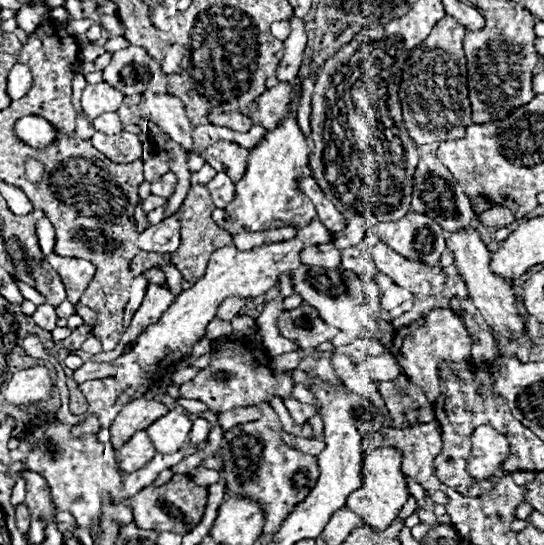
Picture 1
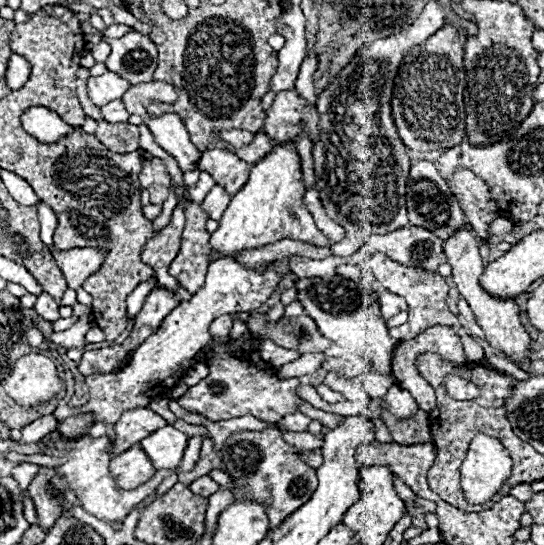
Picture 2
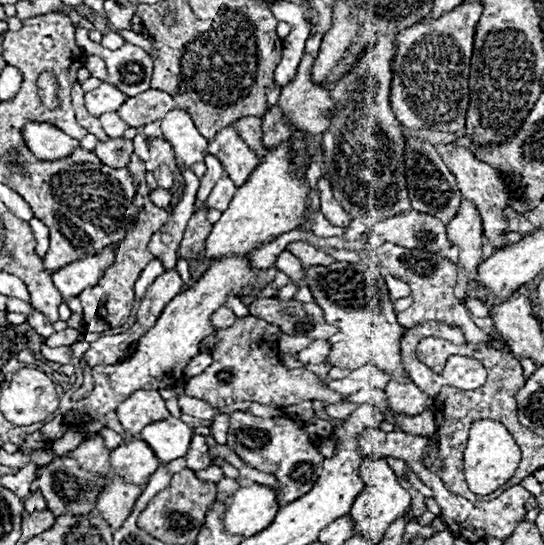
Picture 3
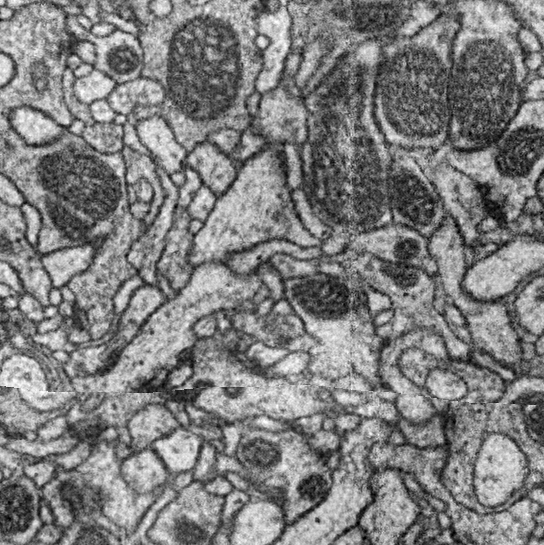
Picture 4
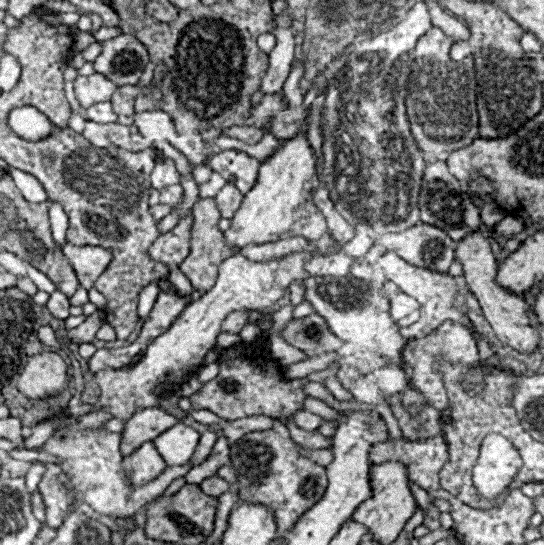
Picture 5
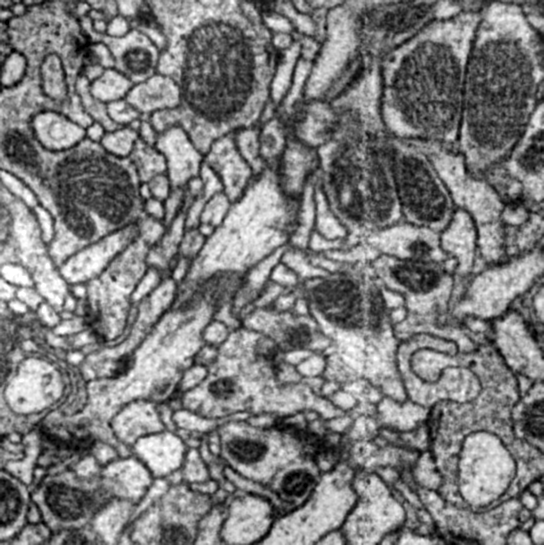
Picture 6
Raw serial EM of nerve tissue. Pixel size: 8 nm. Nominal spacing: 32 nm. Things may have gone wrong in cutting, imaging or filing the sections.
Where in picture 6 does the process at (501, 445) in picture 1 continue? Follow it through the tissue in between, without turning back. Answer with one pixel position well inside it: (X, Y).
(486, 470)

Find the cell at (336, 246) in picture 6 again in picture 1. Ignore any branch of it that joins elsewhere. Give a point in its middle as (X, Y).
(268, 197)

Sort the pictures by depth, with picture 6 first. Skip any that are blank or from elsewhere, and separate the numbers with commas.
6, 3, 4, 2, 5, 1

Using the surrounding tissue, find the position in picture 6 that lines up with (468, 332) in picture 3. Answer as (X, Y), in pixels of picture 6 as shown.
(463, 344)

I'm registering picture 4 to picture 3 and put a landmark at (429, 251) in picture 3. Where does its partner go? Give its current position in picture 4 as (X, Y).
(410, 262)

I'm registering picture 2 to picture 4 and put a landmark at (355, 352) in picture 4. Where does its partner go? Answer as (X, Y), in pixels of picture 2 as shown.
(369, 353)

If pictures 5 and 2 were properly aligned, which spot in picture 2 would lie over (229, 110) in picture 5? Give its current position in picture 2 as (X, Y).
(240, 109)

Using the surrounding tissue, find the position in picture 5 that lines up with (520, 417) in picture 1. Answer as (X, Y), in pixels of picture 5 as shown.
(529, 427)

